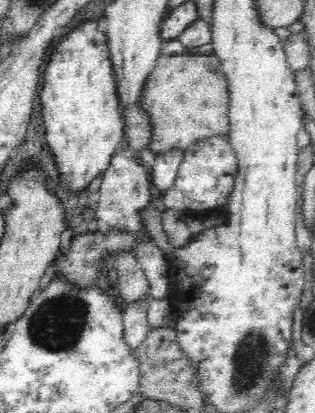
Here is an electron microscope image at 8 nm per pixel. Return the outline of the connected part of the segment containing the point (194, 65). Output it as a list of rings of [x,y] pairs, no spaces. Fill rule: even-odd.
[[[161,54],[145,86],[145,109],[153,119],[151,151],[158,154],[172,148],[185,151],[198,140],[229,134],[229,90],[218,57],[208,55]]]

